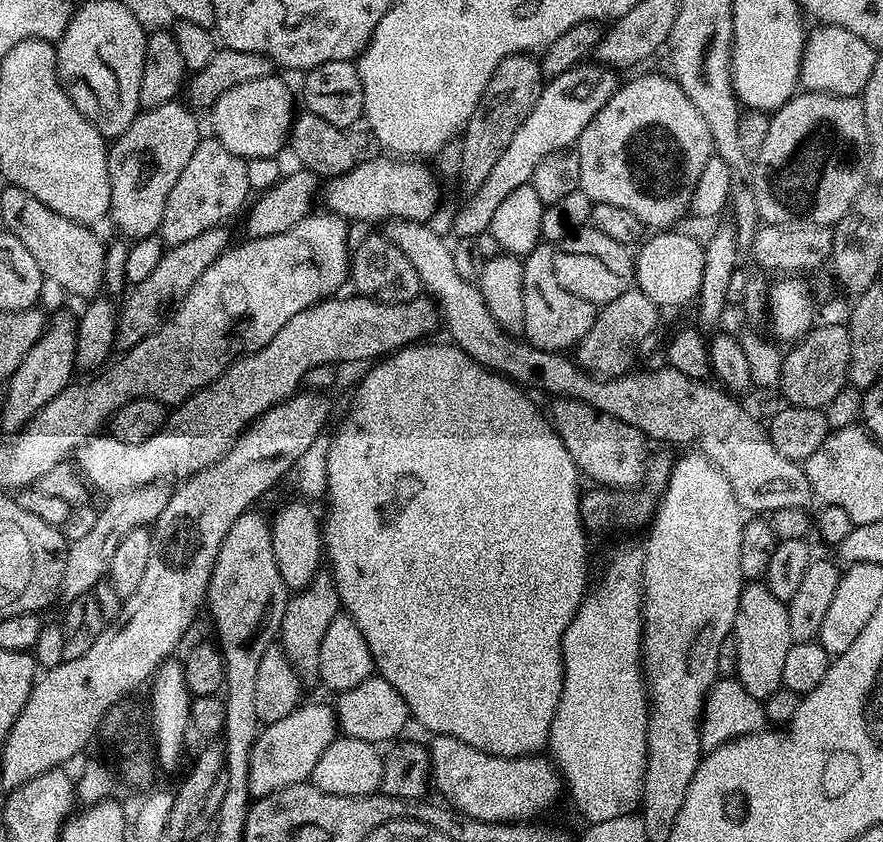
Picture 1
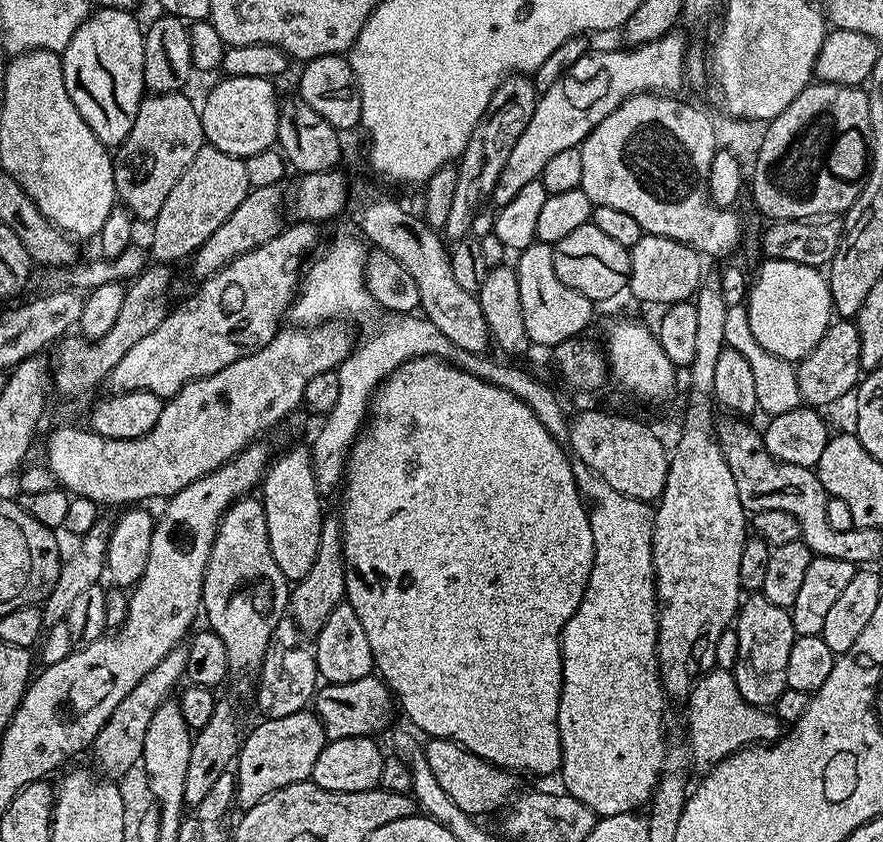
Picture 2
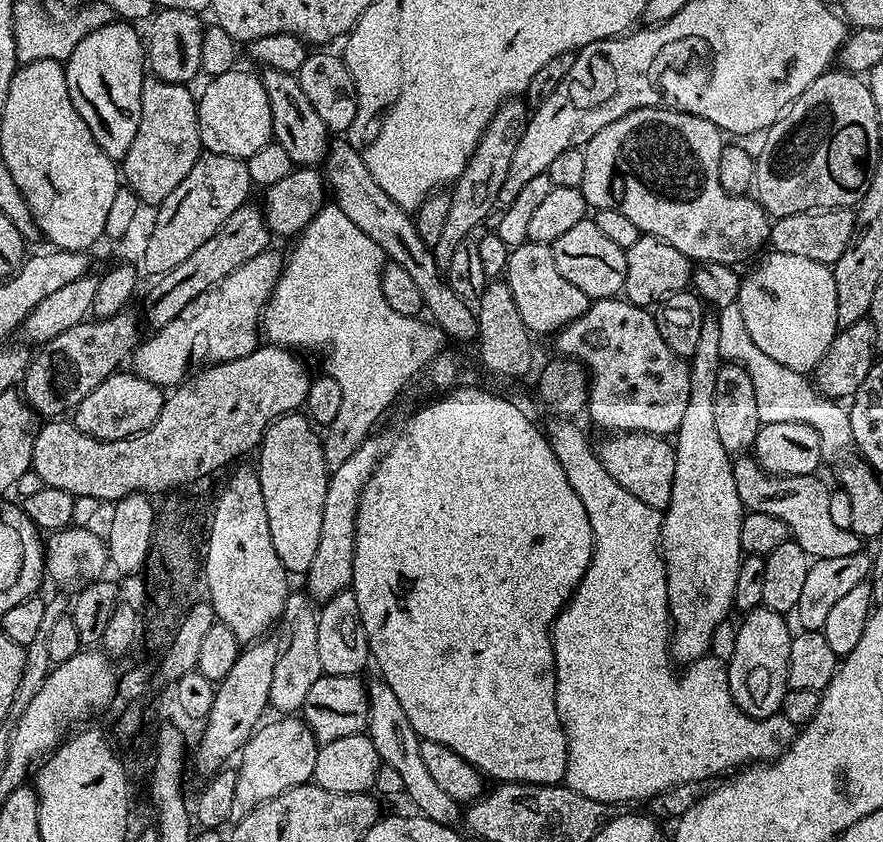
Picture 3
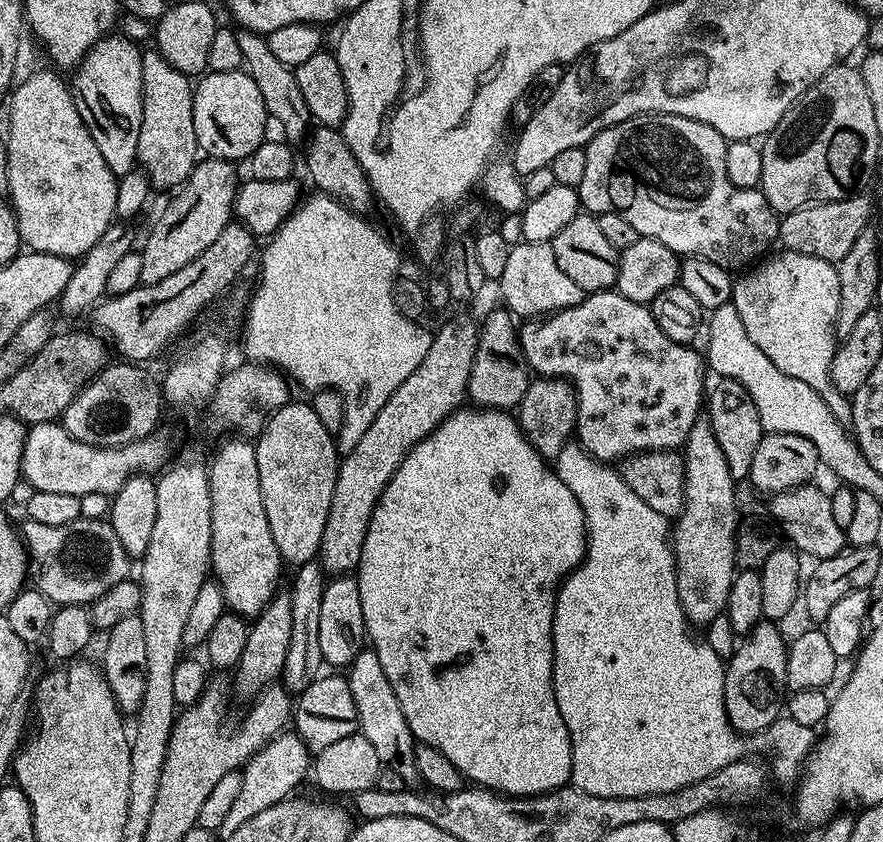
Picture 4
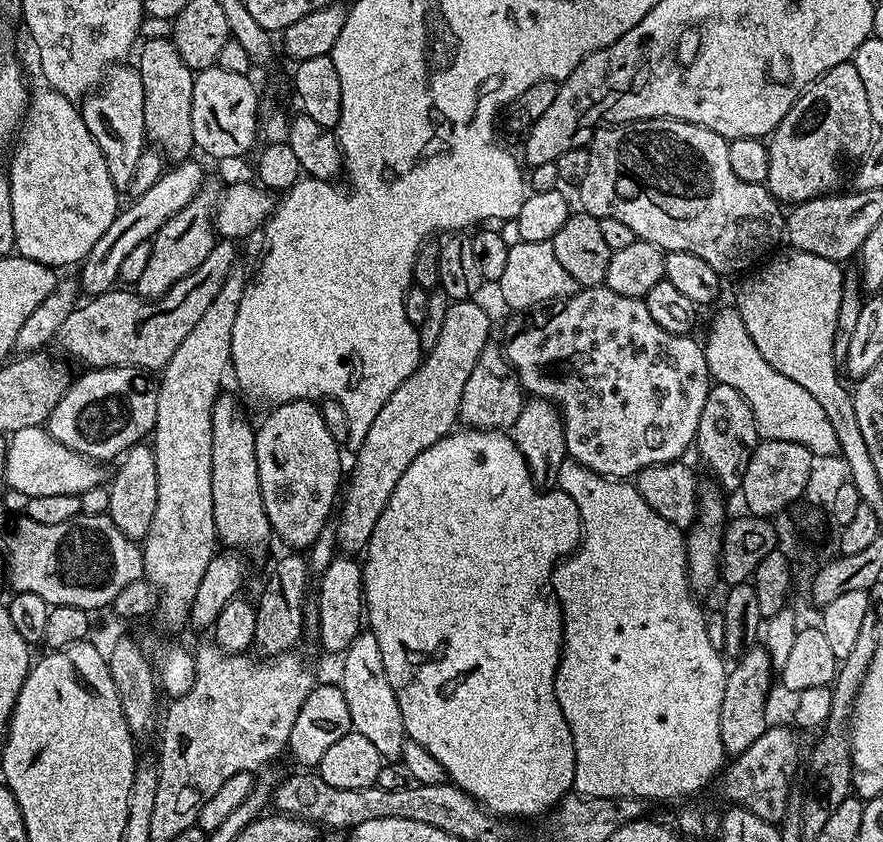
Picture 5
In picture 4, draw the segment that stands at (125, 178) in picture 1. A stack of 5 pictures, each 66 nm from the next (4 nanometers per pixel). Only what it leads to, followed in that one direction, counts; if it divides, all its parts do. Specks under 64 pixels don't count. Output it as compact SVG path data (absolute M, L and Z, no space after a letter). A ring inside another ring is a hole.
M155 50L145 51L142 55L142 130L138 130L138 146L136 158L139 167L148 175L153 189L172 188L179 189L180 185L187 180L192 173L192 167L198 163L198 149L196 135L194 134L194 102L192 94L194 84L189 77L182 75L162 54Z

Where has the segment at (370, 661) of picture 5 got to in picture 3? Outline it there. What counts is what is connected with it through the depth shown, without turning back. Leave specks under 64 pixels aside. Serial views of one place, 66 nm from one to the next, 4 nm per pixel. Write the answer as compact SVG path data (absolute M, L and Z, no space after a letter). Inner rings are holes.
M376 678L373 684L367 685L368 690L368 726L366 735L374 742L374 750L378 750L381 764L393 768L402 778L403 795L413 804L419 815L430 818L439 824L456 826L462 820L462 806L446 790L441 790L438 782L426 770L426 762L422 762L421 738L410 726L410 718L406 718L406 710L398 703L394 690L383 678Z

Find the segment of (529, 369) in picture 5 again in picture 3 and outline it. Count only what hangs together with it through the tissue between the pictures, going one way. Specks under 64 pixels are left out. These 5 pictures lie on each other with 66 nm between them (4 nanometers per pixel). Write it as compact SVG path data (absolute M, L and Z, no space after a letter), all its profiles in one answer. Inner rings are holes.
M626 298L591 301L583 314L560 329L555 340L561 357L575 358L588 369L586 416L606 432L604 434L645 432L668 438L678 426L682 426L686 402L690 402L690 364L685 357L674 354L674 350L666 346L662 334L658 334L656 317L647 307L632 304Z

